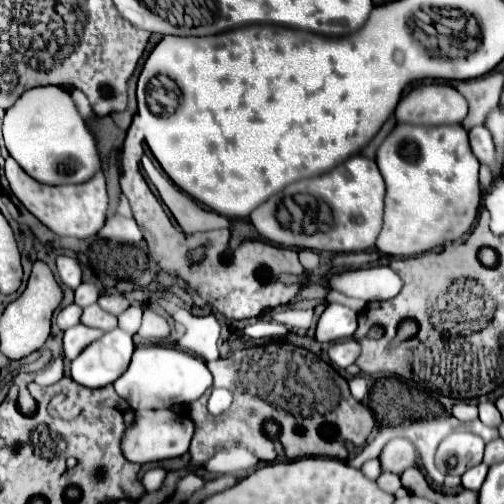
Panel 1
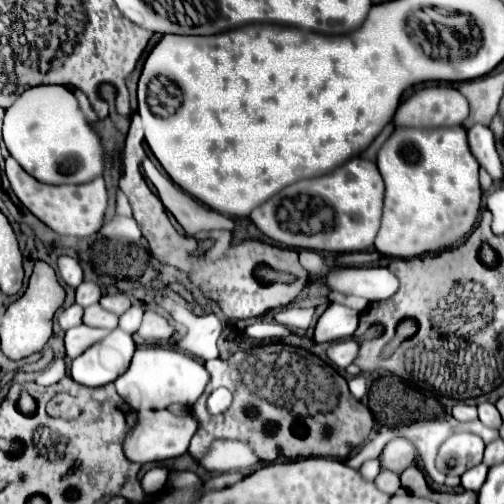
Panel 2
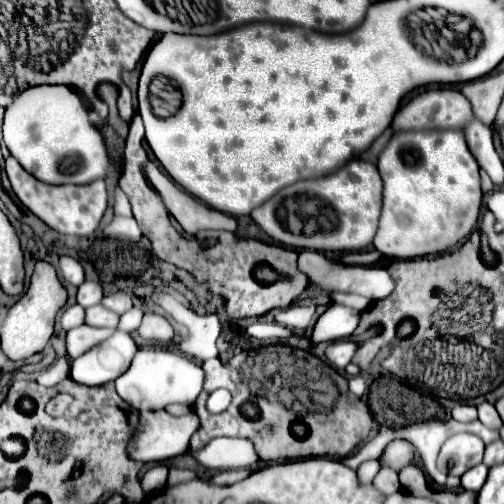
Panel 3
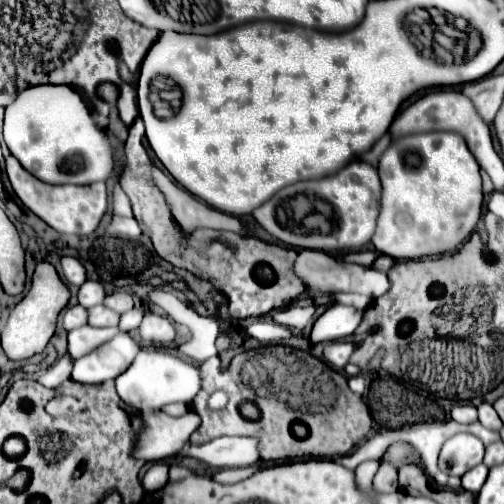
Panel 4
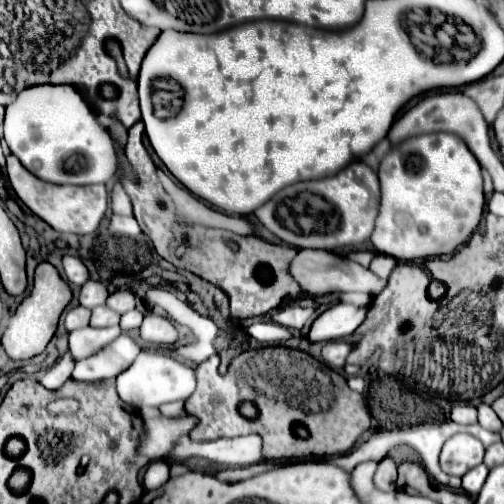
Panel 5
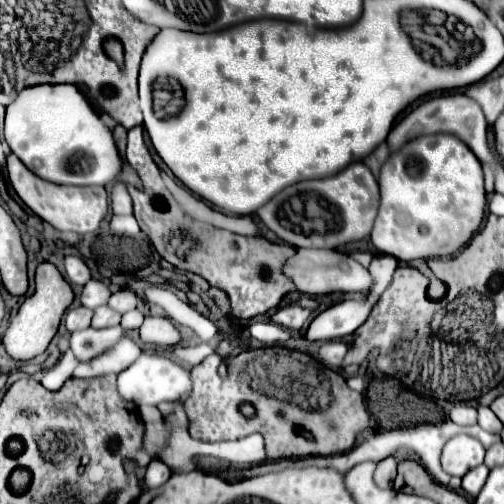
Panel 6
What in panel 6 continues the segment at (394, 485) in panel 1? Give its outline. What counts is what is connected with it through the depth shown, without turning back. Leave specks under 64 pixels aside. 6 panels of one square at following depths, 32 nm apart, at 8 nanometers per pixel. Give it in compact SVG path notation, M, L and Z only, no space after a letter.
M384 458L382 462L378 462L378 468L374 472L374 482L380 488L392 488L394 478L396 478L396 460L394 458Z

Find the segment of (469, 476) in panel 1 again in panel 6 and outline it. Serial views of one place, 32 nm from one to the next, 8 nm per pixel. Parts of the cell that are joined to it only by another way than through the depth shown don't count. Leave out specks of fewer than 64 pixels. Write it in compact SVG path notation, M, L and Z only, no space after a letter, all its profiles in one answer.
M480 464L480 466L472 468L468 474L464 474L464 478L462 478L462 488L464 488L464 492L466 492L468 496L476 498L478 492L482 490L486 478L488 478L488 472L490 472L490 470L488 470L484 464Z

